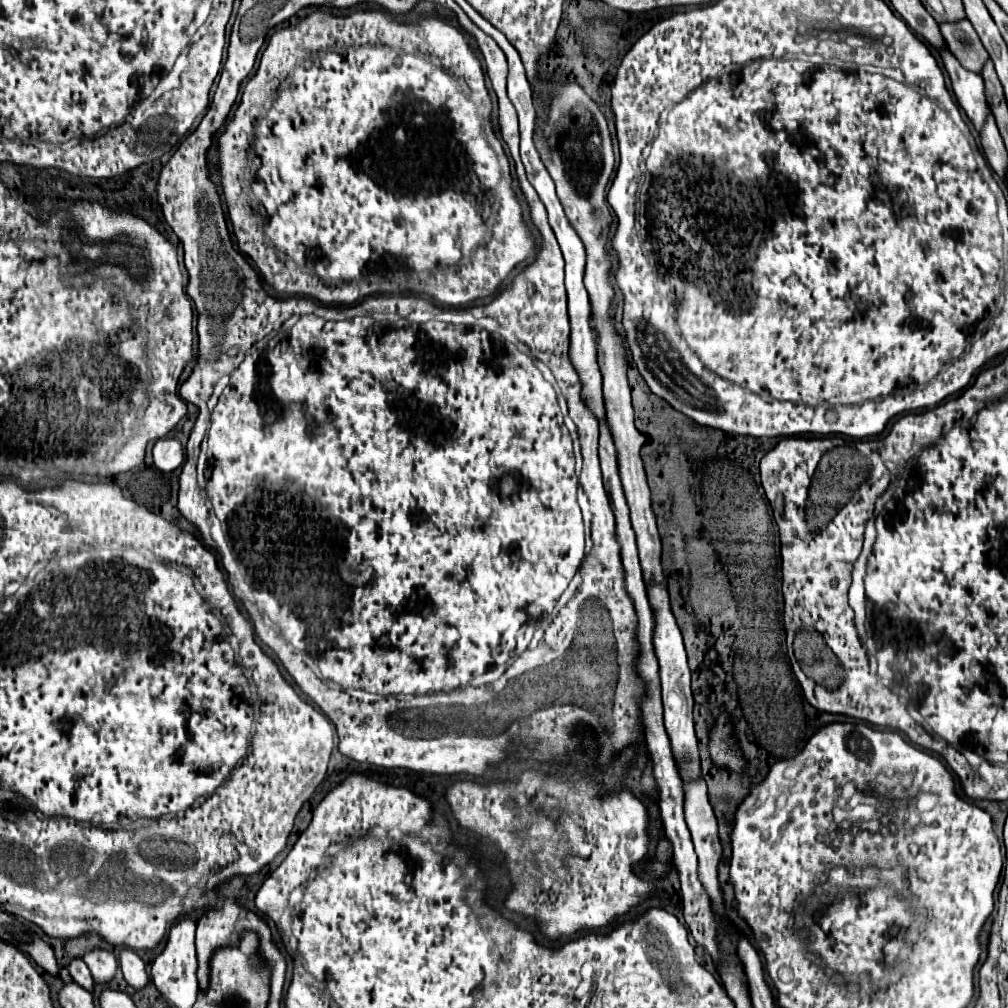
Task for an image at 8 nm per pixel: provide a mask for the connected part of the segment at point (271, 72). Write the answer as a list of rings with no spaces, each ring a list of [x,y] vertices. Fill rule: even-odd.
[[[358,6],[342,14],[314,10],[296,26],[276,28],[262,52],[260,66],[244,86],[242,102],[234,116],[228,118],[216,148],[220,184],[238,250],[254,262],[264,284],[274,292],[286,296],[312,296],[326,306],[350,306],[372,294],[414,292],[426,294],[444,306],[460,308],[492,296],[508,274],[536,250],[536,240],[522,218],[522,206],[512,189],[509,161],[493,129],[491,111],[485,75],[468,34],[436,16],[422,14],[414,22],[402,22],[386,10]],[[312,274],[324,284],[312,284]]]

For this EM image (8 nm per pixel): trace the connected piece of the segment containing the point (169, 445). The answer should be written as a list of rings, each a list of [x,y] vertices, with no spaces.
[[[174,438],[158,440],[152,448],[152,456],[154,456],[154,466],[164,474],[176,470],[184,462],[184,450],[180,442]]]

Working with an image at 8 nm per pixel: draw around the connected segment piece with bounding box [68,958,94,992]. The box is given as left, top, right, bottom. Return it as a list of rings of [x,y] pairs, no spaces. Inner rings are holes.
[[[74,958],[74,960],[70,960],[70,964],[68,964],[68,972],[70,972],[70,976],[72,976],[80,986],[84,986],[86,990],[92,992],[94,980],[92,980],[92,974],[90,974],[88,966],[82,962],[82,958]]]

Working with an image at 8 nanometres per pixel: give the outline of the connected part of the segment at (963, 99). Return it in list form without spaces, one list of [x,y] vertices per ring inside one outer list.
[[[940,48],[940,56],[942,56],[944,68],[952,80],[952,90],[954,90],[958,106],[966,112],[966,116],[976,126],[976,130],[980,130],[984,124],[984,118],[988,114],[982,76],[964,70],[964,66],[960,66],[960,62],[956,62],[956,58],[952,58],[952,52],[948,48]]]

